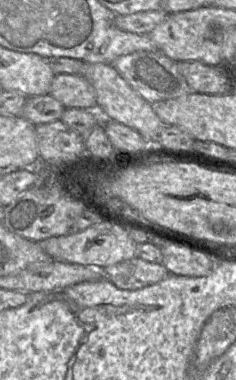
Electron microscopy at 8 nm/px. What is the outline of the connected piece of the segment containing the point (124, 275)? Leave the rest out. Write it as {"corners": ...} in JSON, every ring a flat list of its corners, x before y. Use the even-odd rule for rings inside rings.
{"corners":[[138,257,116,263,103,270,105,278,117,288,124,290,141,289,170,275,162,263,150,263]]}

